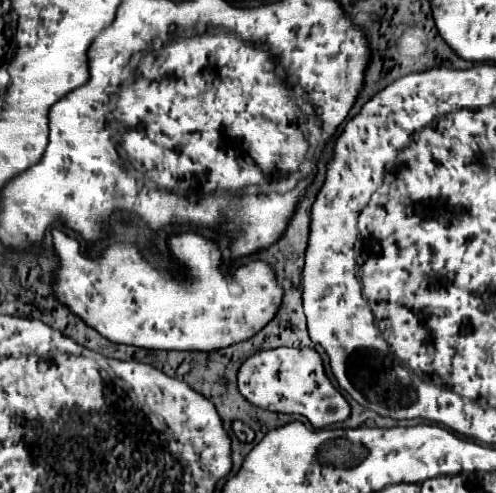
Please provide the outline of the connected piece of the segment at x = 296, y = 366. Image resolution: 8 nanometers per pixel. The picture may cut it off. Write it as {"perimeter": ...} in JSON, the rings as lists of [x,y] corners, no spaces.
{"perimeter":[[[283,346],[253,354],[241,364],[237,386],[241,396],[253,406],[273,412],[301,414],[313,424],[313,428],[325,428],[343,422],[349,414],[347,400],[341,396],[339,390],[333,388],[331,380],[325,376],[321,356],[311,348],[297,350]]]}

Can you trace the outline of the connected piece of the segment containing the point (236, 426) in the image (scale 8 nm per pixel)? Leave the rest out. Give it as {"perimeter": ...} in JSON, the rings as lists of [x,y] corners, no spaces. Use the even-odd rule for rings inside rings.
{"perimeter":[[[236,420],[232,423],[232,429],[241,442],[253,442],[255,434],[253,434],[253,430],[247,424],[243,423],[242,421]]]}

